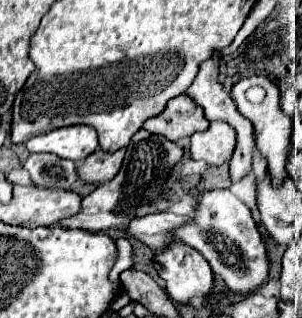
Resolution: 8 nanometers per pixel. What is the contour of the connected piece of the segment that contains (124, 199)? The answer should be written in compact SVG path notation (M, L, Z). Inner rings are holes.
M138 130L130 146L126 148L126 156L124 156L120 172L110 182L96 186L94 192L84 196L82 210L70 218L60 220L60 226L62 228L84 228L92 232L100 232L108 228L122 230L126 228L126 224L130 224L130 220L138 216L146 216L150 212L158 212L154 204L160 200L166 200L164 186L168 182L168 174L182 160L182 156L184 156L184 148L178 146L176 142L164 136L150 134L146 130Z

